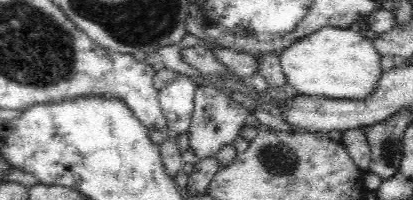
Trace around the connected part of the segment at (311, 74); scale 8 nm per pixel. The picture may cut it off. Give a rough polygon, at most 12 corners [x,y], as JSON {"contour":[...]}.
{"contour":[[356,27],[283,49],[286,82],[333,101],[373,97],[383,72]]}

